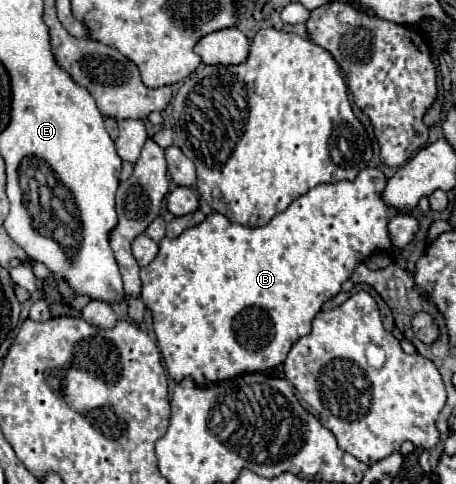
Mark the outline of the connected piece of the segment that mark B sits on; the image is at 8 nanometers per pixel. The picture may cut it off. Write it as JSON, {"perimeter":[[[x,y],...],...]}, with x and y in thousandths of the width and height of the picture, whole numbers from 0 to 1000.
{"perimeter":[[[807,345],[794,349],[785,357],[785,366],[776,374],[737,374],[737,378],[711,378],[697,382],[689,390],[680,390],[671,403],[654,407],[623,440],[605,444],[588,465],[575,469],[535,469],[522,461],[509,461],[500,448],[491,448],[487,440],[461,440],[443,461],[408,473],[395,490],[386,494],[368,494],[355,490],[346,502],[346,527],[338,531],[338,539],[316,552],[307,560],[311,572],[311,622],[316,630],[333,643],[333,659],[338,659],[338,688],[346,700],[346,717],[351,729],[360,738],[364,762],[373,771],[373,779],[395,791],[404,779],[421,779],[421,787],[430,787],[430,795],[465,795],[478,787],[491,787],[500,779],[518,779],[531,771],[575,771],[583,762],[596,762],[605,754],[614,754],[636,717],[667,692],[680,688],[684,680],[684,659],[693,655],[693,647],[706,638],[706,630],[715,622],[724,622],[732,610],[746,605],[750,585],[772,568],[781,543],[807,535],[820,523],[838,523],[838,519],[855,519],[860,527],[877,523],[877,514],[860,510],[855,498],[855,481],[851,481],[851,457],[873,444],[873,436],[864,428],[855,428],[842,411],[838,411],[838,395],[846,382],[846,366],[829,345]]]}

